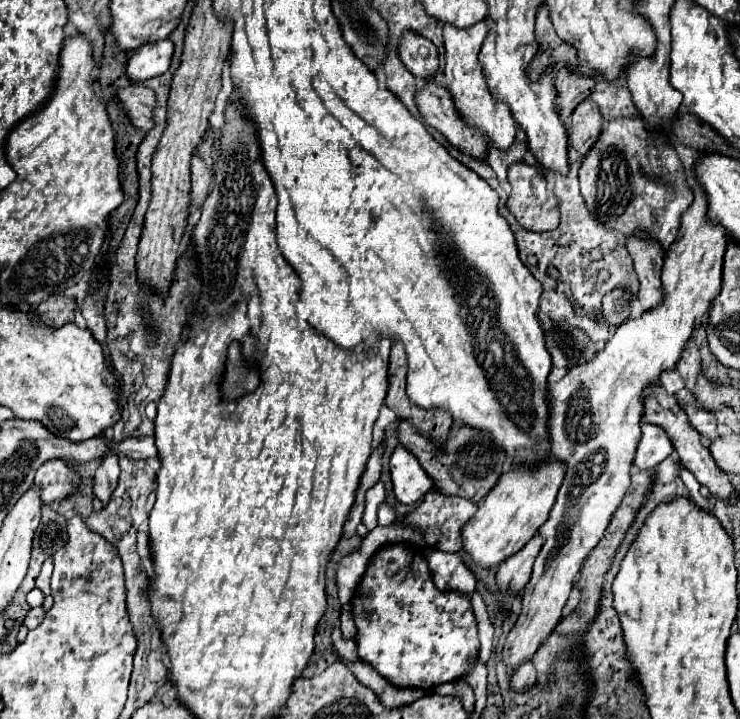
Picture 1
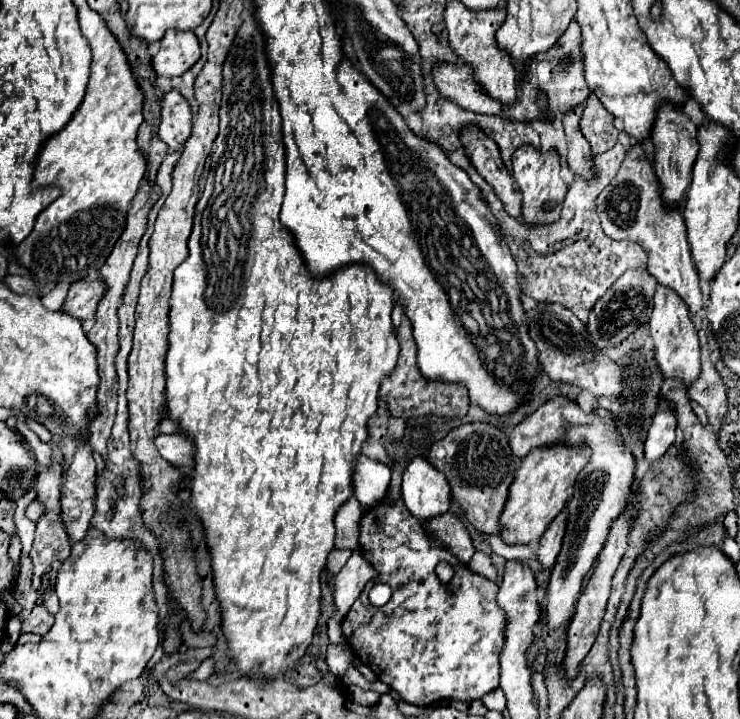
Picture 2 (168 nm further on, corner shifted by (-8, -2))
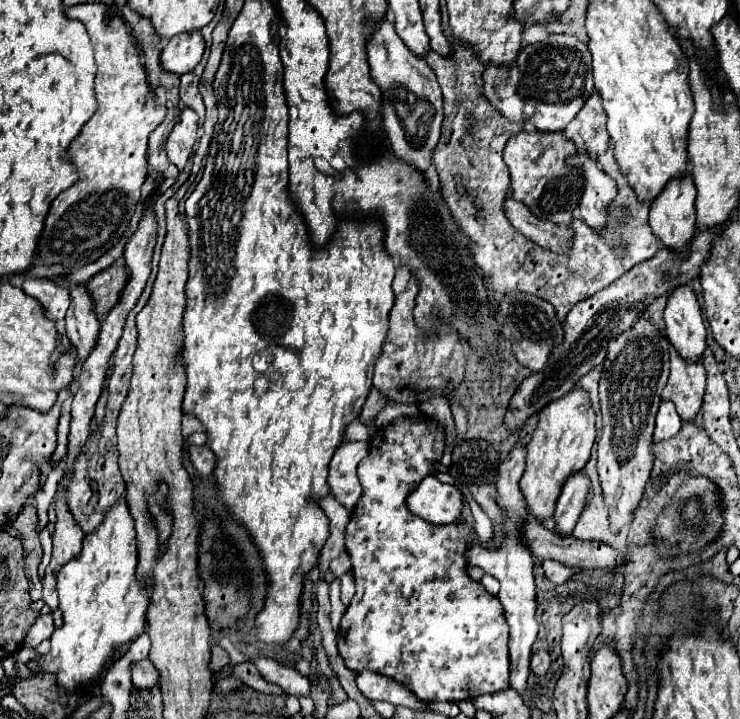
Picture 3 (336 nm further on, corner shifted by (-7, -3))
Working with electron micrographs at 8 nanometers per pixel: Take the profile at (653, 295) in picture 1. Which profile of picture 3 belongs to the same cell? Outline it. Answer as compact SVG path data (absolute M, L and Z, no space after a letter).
M671 349L671 373L661 397L673 401L681 421L693 421L701 409L705 393L705 367L703 363L683 361Z

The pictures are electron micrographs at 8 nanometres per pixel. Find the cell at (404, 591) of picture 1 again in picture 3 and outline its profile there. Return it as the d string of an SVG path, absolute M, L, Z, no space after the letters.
M401 417L399 421L391 423L385 429L377 429L375 435L369 439L369 455L359 463L359 479L363 485L363 495L351 515L351 521L347 525L345 531L345 545L347 545L347 553L351 557L351 573L357 585L357 593L351 601L351 605L347 607L343 619L341 619L341 627L337 631L337 649L339 655L343 657L347 669L361 673L365 669L381 673L385 677L391 677L403 685L407 685L417 699L421 701L471 701L479 695L485 693L497 693L509 687L509 651L507 651L507 641L509 641L509 627L505 623L503 617L503 607L499 603L497 597L489 594L484 587L479 583L473 581L467 575L467 559L465 559L465 551L473 545L475 541L475 533L465 525L465 523L453 523L453 525L445 525L437 527L437 525L427 525L423 523L419 517L413 517L411 511L407 511L405 505L405 493L411 493L417 483L421 479L425 479L427 475L431 475L435 471L435 461L441 459L445 451L445 429L443 425L439 425L437 421L429 421L423 423L417 417Z

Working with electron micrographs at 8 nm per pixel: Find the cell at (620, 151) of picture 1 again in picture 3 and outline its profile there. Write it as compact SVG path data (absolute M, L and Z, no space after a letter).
M677 287L665 309L665 335L685 361L699 361L705 351L705 325L691 287Z

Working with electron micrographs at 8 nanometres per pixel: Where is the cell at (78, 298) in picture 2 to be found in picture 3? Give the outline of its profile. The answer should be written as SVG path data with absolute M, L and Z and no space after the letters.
M115 263L109 269L97 273L91 281L87 281L89 293L93 295L93 303L95 303L95 313L99 317L107 315L117 305L127 279L129 279L129 273L125 265Z

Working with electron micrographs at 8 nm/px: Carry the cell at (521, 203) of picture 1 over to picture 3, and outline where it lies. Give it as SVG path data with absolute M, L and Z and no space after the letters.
M519 131L509 139L503 151L505 165L511 173L511 197L529 207L529 211L541 219L553 221L557 225L569 225L573 221L573 211L581 201L581 171L579 167L569 167L567 157L575 155L577 147L563 131Z

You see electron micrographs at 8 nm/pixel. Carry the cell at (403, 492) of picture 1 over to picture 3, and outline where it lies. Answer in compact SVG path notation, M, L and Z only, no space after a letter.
M425 477L407 497L407 507L413 515L433 525L455 523L463 509L463 495L457 487L441 483L437 477Z

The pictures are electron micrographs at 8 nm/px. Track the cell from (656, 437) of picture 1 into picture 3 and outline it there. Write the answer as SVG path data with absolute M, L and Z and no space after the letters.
M663 401L661 407L659 407L659 413L657 413L657 425L655 425L655 435L653 435L653 439L655 439L655 441L669 439L669 437L677 435L679 429L681 429L681 419L679 419L673 403Z

